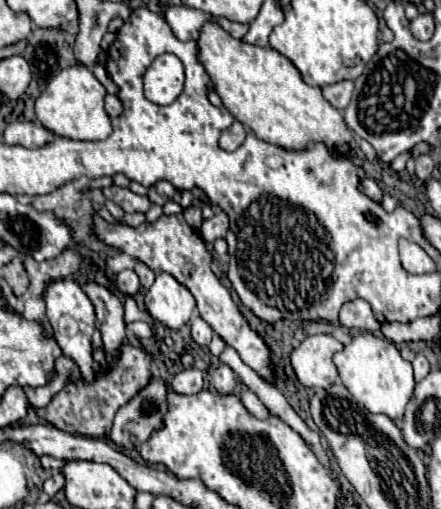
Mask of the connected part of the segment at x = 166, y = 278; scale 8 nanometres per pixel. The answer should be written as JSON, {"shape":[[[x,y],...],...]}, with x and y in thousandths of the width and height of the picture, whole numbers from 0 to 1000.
{"shape":[[[363,534],[354,542],[349,558],[336,566],[327,582],[327,593],[345,625],[354,625],[363,637],[395,648],[417,640],[444,605],[444,593],[431,570],[413,562],[381,534]]]}

